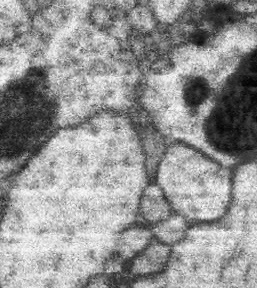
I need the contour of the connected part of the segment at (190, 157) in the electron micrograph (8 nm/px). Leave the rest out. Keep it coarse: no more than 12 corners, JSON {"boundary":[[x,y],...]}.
{"boundary":[[174,142],[157,173],[176,214],[218,221],[234,169]]}

